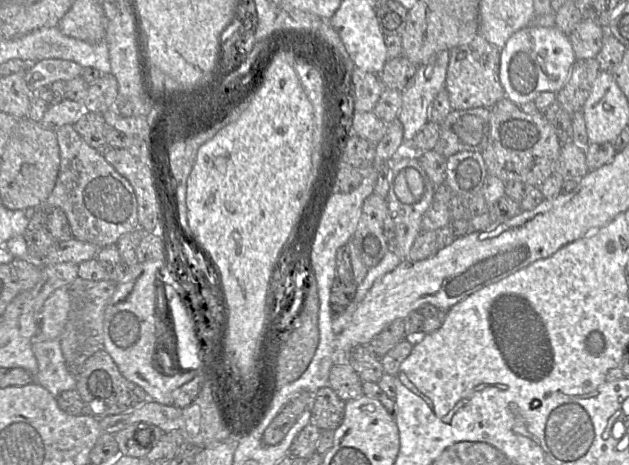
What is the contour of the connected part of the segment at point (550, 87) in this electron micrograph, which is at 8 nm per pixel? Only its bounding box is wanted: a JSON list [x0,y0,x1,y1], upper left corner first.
[500,24,576,105]

